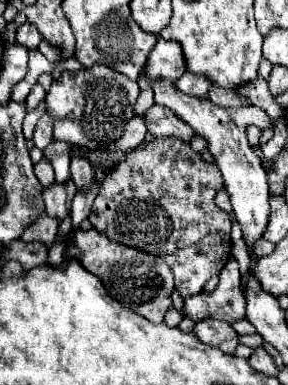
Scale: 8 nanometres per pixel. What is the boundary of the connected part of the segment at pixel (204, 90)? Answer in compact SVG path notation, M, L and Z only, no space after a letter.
M183 73L183 77L179 77L175 83L175 89L179 89L181 93L187 93L191 97L197 97L197 99L207 99L209 95L209 81L207 77L199 77L199 75L193 75L193 73Z

